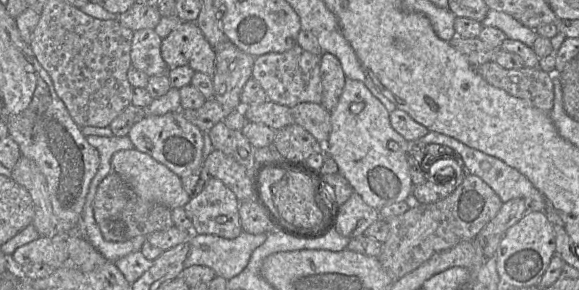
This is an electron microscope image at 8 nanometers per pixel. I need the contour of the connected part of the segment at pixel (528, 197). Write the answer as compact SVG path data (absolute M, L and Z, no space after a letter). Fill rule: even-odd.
M429 131L425 136L408 142L409 146L415 145L419 147L425 147L428 144L434 143L451 148L455 153L455 157L460 157L462 160L466 168L466 173L476 175L481 180L483 180L499 196L503 203L516 198L524 199L530 211L542 212L547 216L553 225L557 224L563 226L563 222L559 214L551 206L549 201L540 193L540 191L535 188L529 179L518 172L516 169L506 165L503 161L486 155L478 150L472 149L457 141L456 139L438 132Z

